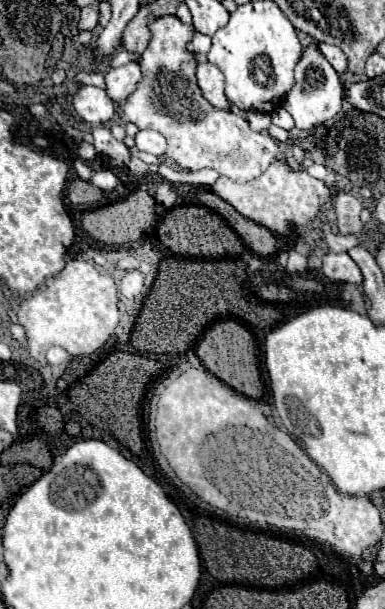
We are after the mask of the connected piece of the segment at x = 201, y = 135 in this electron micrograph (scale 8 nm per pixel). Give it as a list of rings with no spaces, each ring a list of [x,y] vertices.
[[[165,16],[165,18],[151,20],[149,28],[153,32],[153,38],[145,54],[141,56],[143,80],[121,108],[125,122],[133,122],[139,128],[151,128],[161,132],[167,138],[167,156],[173,158],[183,170],[193,172],[201,168],[211,168],[231,178],[233,182],[249,182],[259,174],[263,174],[273,160],[285,158],[275,138],[271,138],[265,132],[253,132],[249,128],[249,122],[241,114],[235,114],[231,110],[217,110],[201,96],[201,90],[197,88],[195,82],[195,64],[197,64],[195,56],[185,50],[185,44],[193,38],[191,26],[183,24],[177,16]]]

